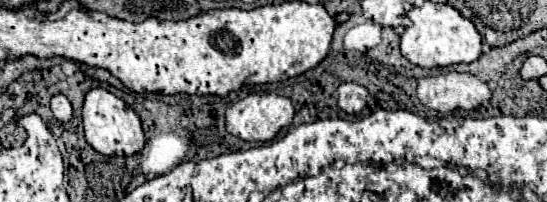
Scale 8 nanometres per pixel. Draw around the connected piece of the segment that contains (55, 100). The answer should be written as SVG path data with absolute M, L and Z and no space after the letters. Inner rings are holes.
M56 94L56 96L52 96L50 106L52 106L52 112L54 112L56 120L60 120L60 122L68 122L68 120L72 118L72 104L70 104L70 100L68 100L64 94Z

